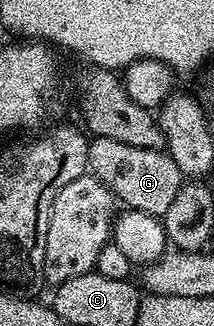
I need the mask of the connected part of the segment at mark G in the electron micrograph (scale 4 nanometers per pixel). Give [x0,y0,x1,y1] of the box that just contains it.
[86,137,184,217]

